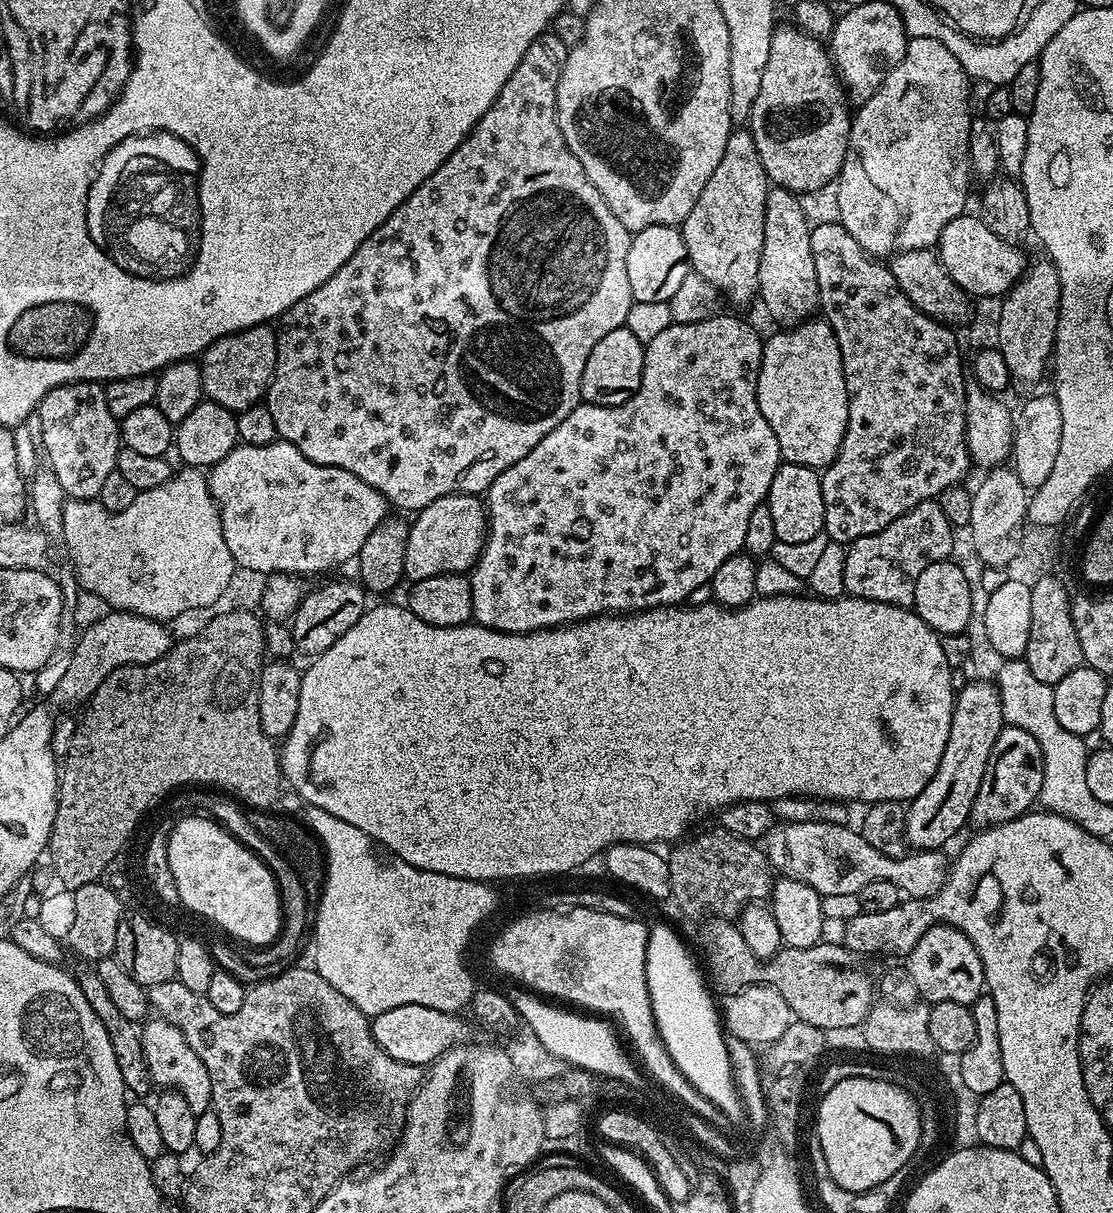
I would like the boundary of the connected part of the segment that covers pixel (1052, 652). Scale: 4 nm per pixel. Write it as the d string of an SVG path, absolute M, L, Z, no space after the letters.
M1047 574L1031 584L1033 593L1031 595L1030 640L1026 645L1026 650L1022 657L1030 666L1030 671L1032 671L1041 682L1046 682L1051 685L1056 685L1058 682L1061 682L1066 674L1070 674L1072 670L1084 664L1082 646L1078 646L1078 634L1074 634L1070 591L1068 592L1067 586L1054 575L1055 574Z

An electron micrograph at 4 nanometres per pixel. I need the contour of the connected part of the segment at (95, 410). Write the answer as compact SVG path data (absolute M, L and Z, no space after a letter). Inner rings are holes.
M77 380L75 384L63 384L50 389L42 398L38 409L38 440L42 445L43 455L48 455L47 467L52 470L58 484L62 486L65 497L70 500L96 500L106 478L110 478L110 474L116 471L116 459L122 447L120 420L110 414L104 389L103 383L94 380Z

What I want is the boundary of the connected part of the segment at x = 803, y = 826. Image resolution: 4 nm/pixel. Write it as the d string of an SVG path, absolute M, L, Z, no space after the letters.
M796 820L793 824L777 823L762 837L762 847L764 855L768 857L768 863L780 876L792 876L796 880L806 882L806 886L810 886L816 891L821 898L829 898L828 896L852 896L852 898L859 897L862 886L868 885L869 882L894 882L894 886L900 888L901 893L905 897L913 900L924 900L928 896L932 896L944 885L944 880L948 877L948 870L950 867L949 857L944 857L945 854L940 850L912 850L902 856L887 856L882 854L882 850L874 850L874 846L870 846L867 836L863 836L855 827L847 828L844 824L831 824L828 820Z

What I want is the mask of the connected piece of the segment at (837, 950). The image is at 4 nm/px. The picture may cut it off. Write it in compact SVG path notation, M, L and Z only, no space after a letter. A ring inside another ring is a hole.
M708 918L703 924L704 929L700 932L700 948L704 951L702 964L711 983L716 983L724 994L738 992L752 984L769 984L786 998L786 1006L790 1006L797 1021L823 1030L854 1026L868 1016L874 1003L874 980L860 969L857 953L844 947L843 943L821 942L809 948L784 946L769 960L763 961L746 946L746 938L742 938L739 927L729 919Z

